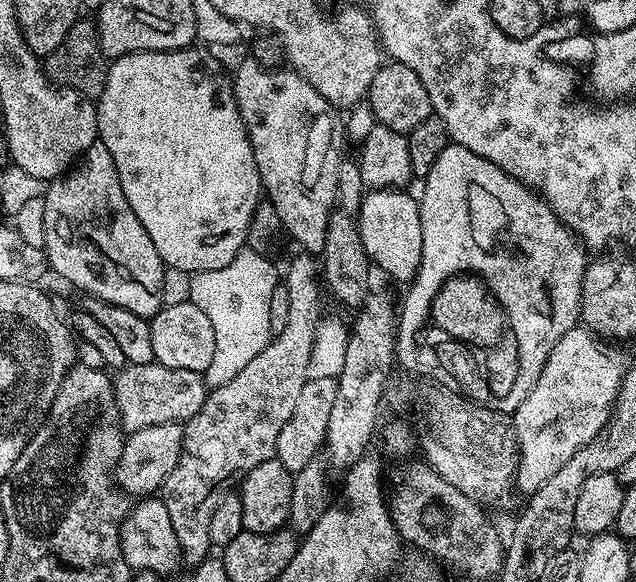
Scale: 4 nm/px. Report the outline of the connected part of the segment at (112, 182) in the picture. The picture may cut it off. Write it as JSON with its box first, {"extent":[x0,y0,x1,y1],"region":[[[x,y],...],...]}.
{"extent":[43,141,214,372],"region":[[[99,141],[92,143],[75,166],[47,184],[43,198],[45,201],[43,251],[47,256],[47,266],[52,271],[56,270],[66,282],[73,283],[78,290],[85,291],[83,293],[85,296],[101,299],[103,303],[118,305],[122,309],[130,309],[130,313],[151,317],[150,342],[154,347],[155,362],[170,369],[204,372],[210,361],[214,361],[214,325],[210,325],[206,313],[202,313],[202,309],[198,309],[198,305],[191,301],[172,303],[160,311],[166,268],[162,257],[158,257],[158,249],[154,249],[154,241],[150,241],[150,233],[142,229],[142,221],[134,217],[134,209],[130,209],[130,201],[126,201],[126,193],[122,193],[122,181],[118,181],[118,169],[114,165],[114,157],[110,157],[110,149],[106,149],[106,145]]]}

